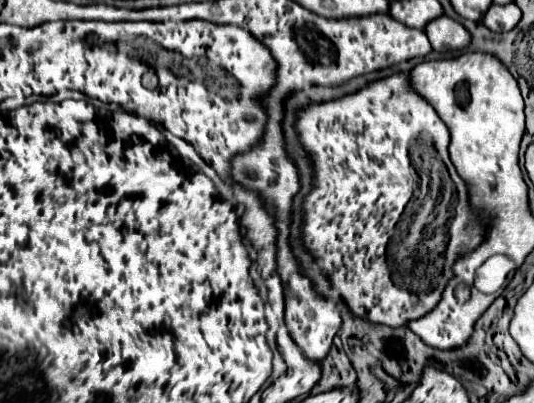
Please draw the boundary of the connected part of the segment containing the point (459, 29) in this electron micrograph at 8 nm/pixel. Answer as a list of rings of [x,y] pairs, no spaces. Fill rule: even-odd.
[[[441,16],[433,22],[429,22],[425,28],[425,34],[429,36],[429,40],[437,52],[463,50],[473,40],[471,32],[463,24],[459,24],[457,20],[449,18],[449,16]]]

